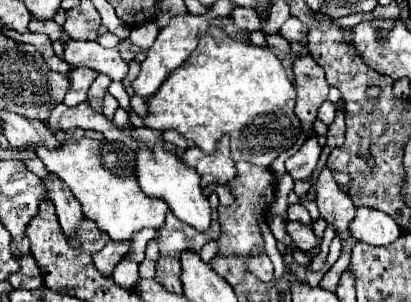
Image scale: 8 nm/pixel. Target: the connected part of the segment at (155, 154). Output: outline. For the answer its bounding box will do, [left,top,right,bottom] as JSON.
[133,126,211,232]

